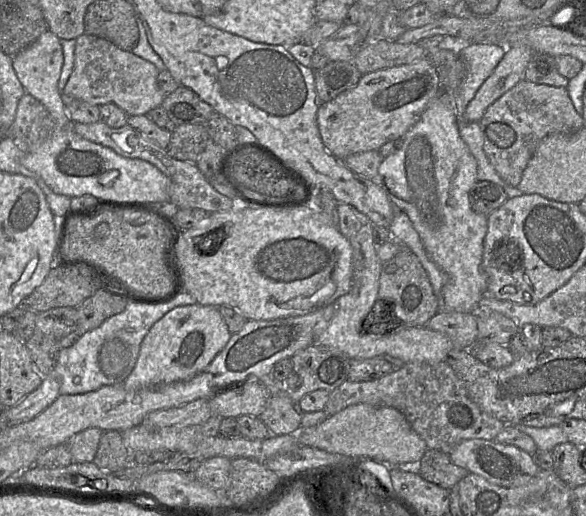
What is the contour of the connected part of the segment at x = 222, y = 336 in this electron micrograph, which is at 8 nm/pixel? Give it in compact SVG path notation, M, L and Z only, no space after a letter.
M199 304L175 307L150 328L141 342L135 367L122 384L128 391L137 391L188 380L223 350L231 335L218 307Z

